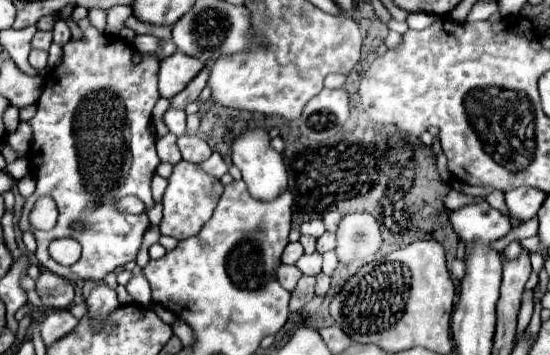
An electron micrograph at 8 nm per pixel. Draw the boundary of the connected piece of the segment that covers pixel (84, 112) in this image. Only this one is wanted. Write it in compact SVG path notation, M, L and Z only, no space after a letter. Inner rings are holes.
M88 17L78 21L78 27L82 39L70 39L62 47L62 63L46 75L38 113L30 121L34 131L30 163L36 169L36 191L26 199L18 225L20 231L30 231L36 237L36 259L48 271L68 281L102 281L118 265L136 259L150 225L146 211L140 215L122 213L116 209L116 203L126 195L134 195L146 203L146 209L154 207L150 179L160 159L156 155L154 135L150 133L150 117L160 97L156 89L158 57L156 53L142 53L142 61L132 65L134 49L120 37L114 39L100 33ZM42 195L52 197L60 211L52 231L36 231L28 223L32 205ZM74 223L82 223L86 229L72 229ZM60 237L72 237L82 245L78 263L70 267L52 263L48 245Z

